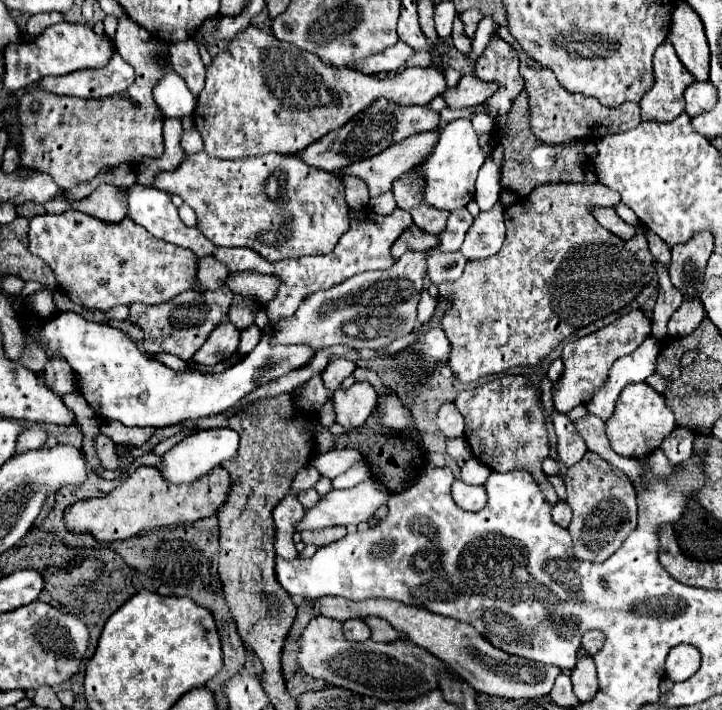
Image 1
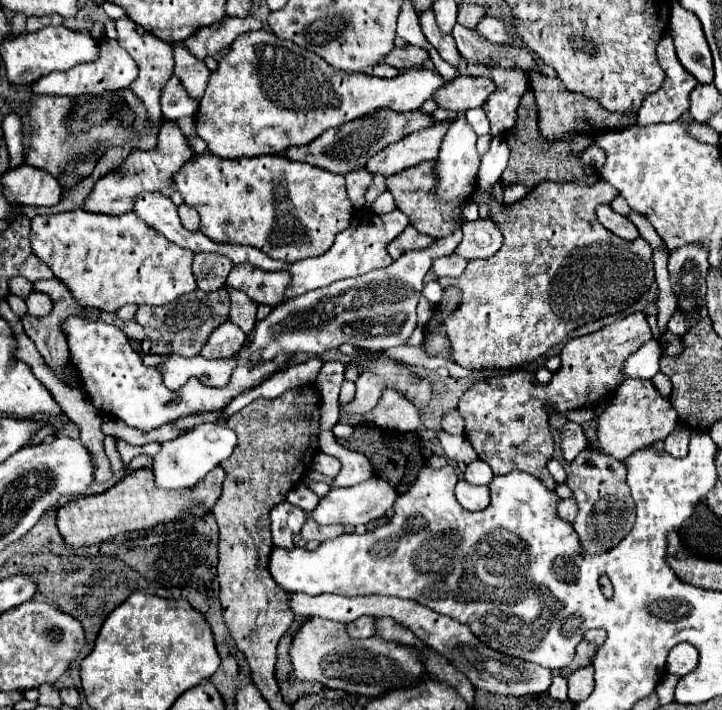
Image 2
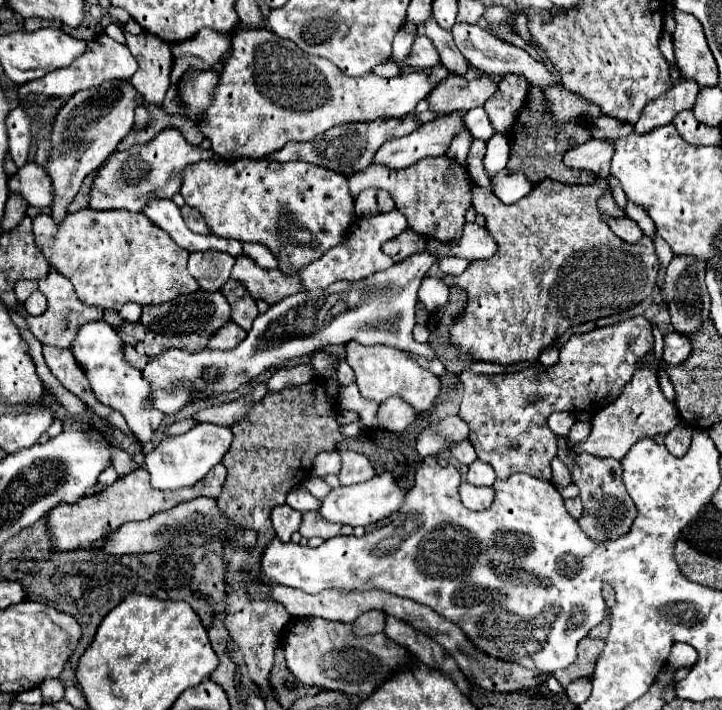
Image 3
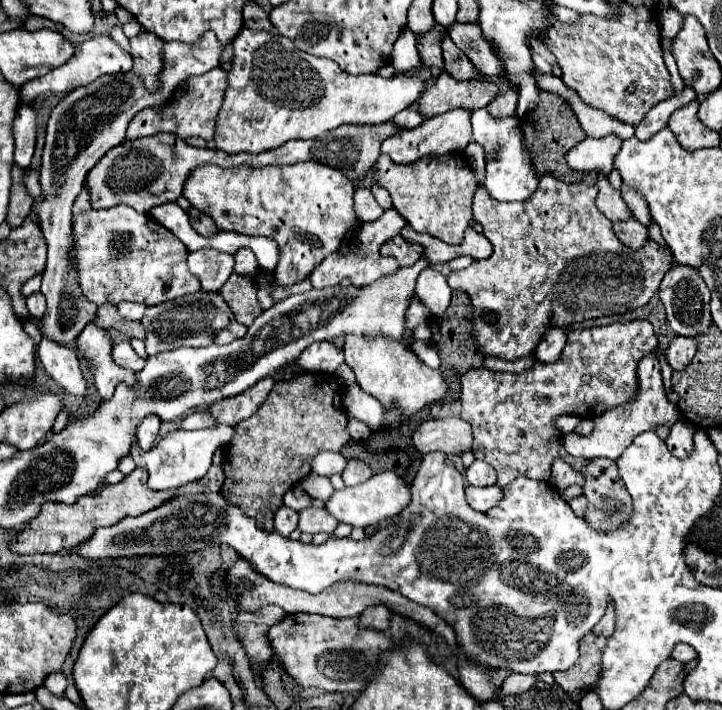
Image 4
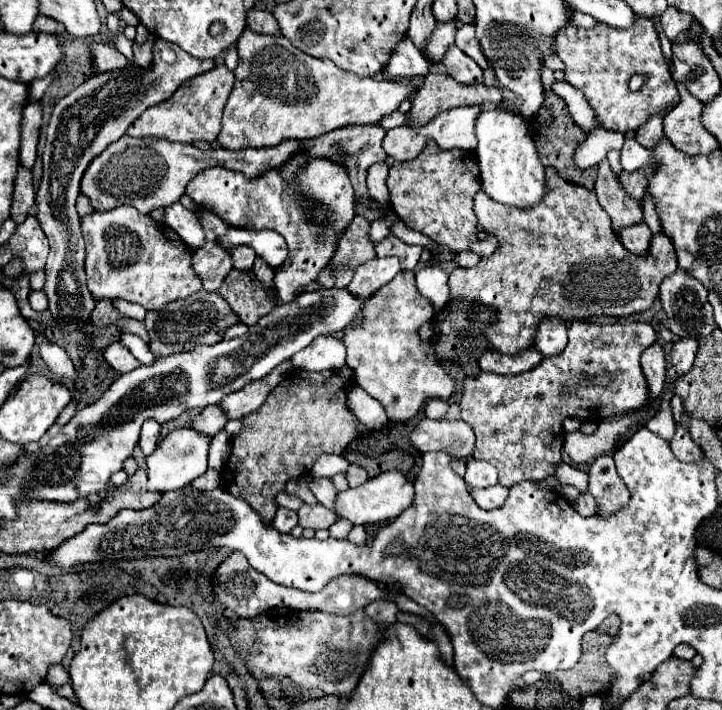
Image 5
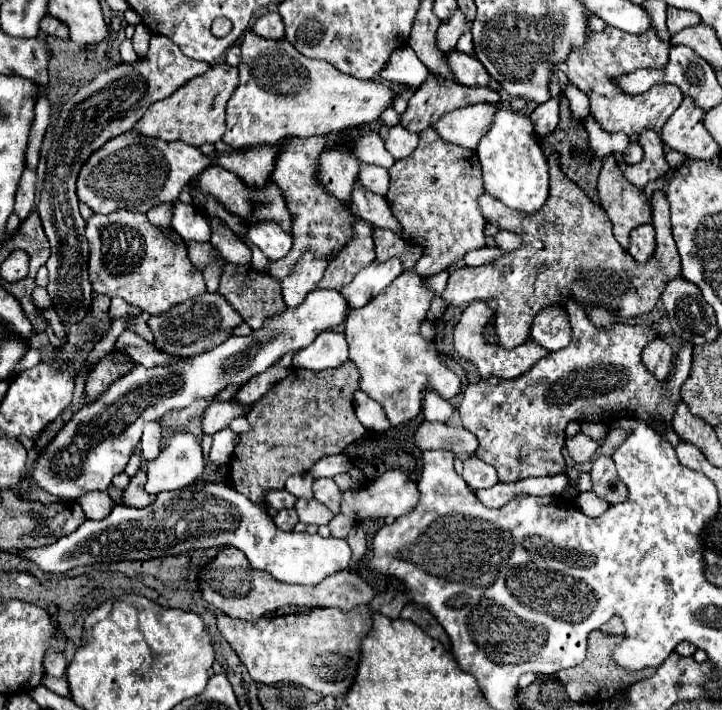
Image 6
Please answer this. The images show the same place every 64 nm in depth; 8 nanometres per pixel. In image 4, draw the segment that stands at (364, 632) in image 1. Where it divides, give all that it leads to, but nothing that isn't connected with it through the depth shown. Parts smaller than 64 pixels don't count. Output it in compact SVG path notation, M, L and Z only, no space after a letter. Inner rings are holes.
M378 604L378 606L366 608L360 614L360 624L362 626L372 626L372 628L378 628L378 630L388 630L390 628L390 618L392 618L392 610L384 608L384 604Z

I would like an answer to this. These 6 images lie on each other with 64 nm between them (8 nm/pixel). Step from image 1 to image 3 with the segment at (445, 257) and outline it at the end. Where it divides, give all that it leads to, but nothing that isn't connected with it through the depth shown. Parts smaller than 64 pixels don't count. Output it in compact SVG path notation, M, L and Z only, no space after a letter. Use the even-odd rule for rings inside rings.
M442 258L440 260L440 270L444 272L444 274L462 274L466 268L468 268L468 260L464 260L464 258Z

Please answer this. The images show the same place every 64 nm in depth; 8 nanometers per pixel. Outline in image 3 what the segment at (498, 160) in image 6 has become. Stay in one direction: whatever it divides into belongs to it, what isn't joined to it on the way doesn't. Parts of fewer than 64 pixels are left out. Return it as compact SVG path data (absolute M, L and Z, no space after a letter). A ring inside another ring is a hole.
M483 107L469 110L466 114L466 124L468 124L468 130L472 130L474 138L482 142L488 142L496 134ZM508 168L494 174L490 178L490 184L494 196L498 196L498 200L502 200L504 204L518 202L520 198L528 196L528 192L534 188L522 172L510 172Z

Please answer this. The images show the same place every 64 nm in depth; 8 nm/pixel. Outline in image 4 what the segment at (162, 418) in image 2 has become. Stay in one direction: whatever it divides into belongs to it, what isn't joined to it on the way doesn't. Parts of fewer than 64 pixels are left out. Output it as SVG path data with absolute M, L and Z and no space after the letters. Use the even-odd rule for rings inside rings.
M88 324L82 330L82 334L78 336L78 348L80 348L80 354L86 356L86 360L90 362L90 368L94 374L94 384L102 398L106 398L106 396L110 398L118 382L126 382L130 386L136 384L132 370L126 370L112 362L112 358L110 358L112 342L110 342L106 330L98 328L96 324ZM146 416L142 420L142 424L136 430L136 438L138 438L138 444L142 446L142 450L150 450L154 446L158 430L160 430L160 418Z

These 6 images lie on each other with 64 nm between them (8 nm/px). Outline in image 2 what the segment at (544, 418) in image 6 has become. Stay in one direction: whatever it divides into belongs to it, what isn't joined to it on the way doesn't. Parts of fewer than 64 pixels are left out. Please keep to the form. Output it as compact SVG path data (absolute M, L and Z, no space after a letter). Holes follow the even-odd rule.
M636 312L598 332L570 340L560 352L562 368L552 372L548 384L540 384L532 372L526 370L474 382L460 398L458 412L466 422L466 438L474 446L478 458L484 460L494 474L524 470L542 480L548 488L554 488L556 482L546 470L546 462L554 454L552 432L546 424L546 406L552 406L558 412L574 408L594 410L604 398L612 398L614 390L624 380L624 360L644 346L646 334L652 338L646 316ZM666 330L664 334L664 354L666 356L680 356L684 352L684 342L680 336L672 336L672 332Z

